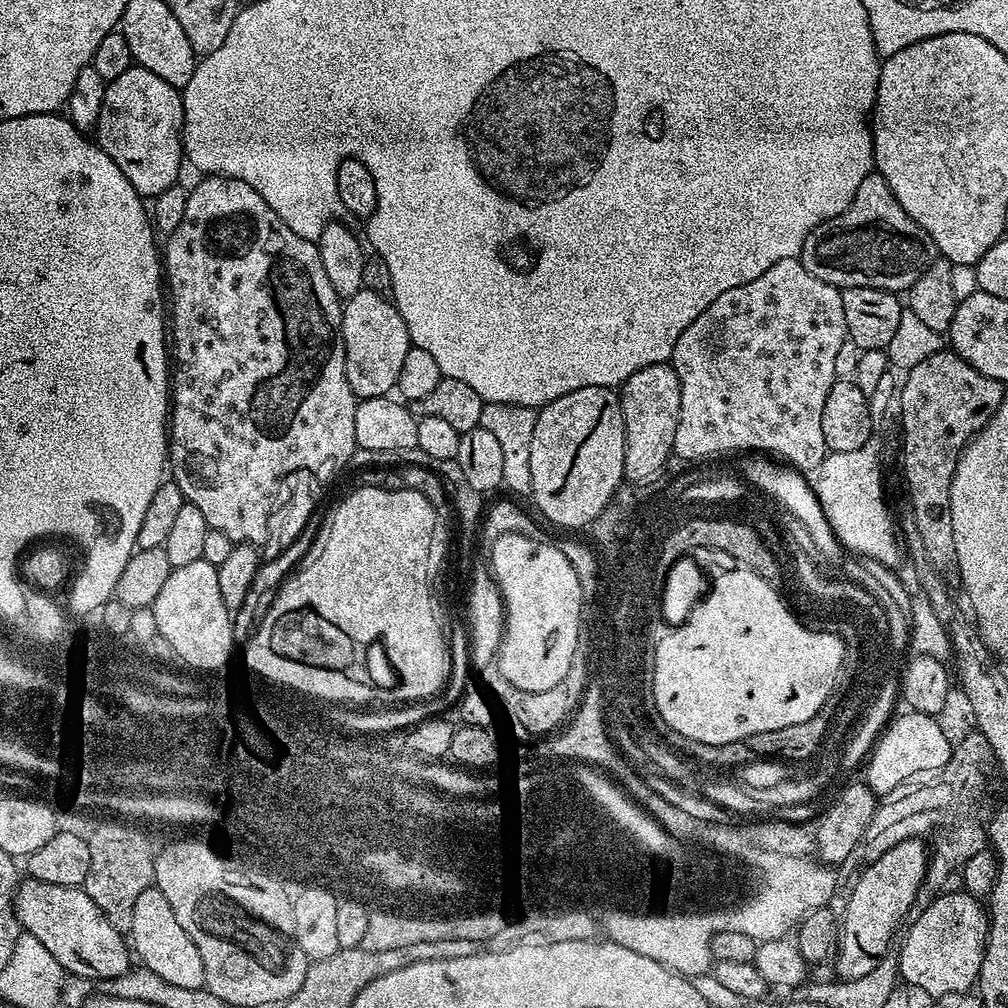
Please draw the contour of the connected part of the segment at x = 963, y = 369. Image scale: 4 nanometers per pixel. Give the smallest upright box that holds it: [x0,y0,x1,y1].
[898,350,1006,580]

